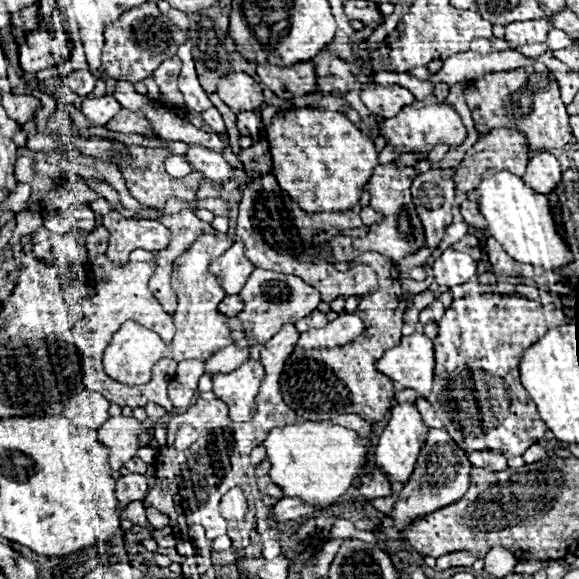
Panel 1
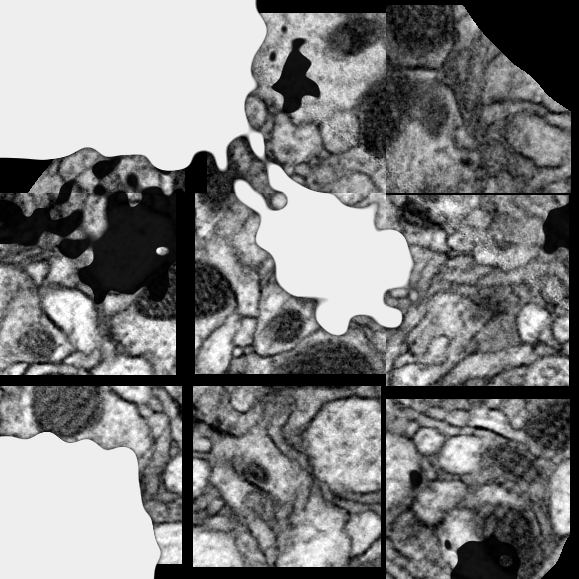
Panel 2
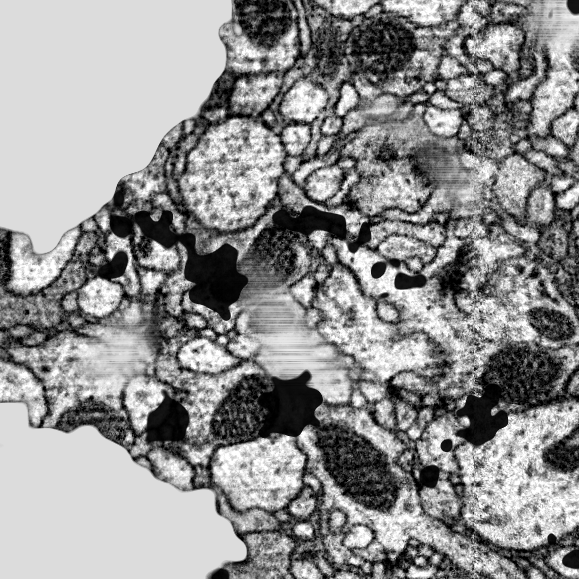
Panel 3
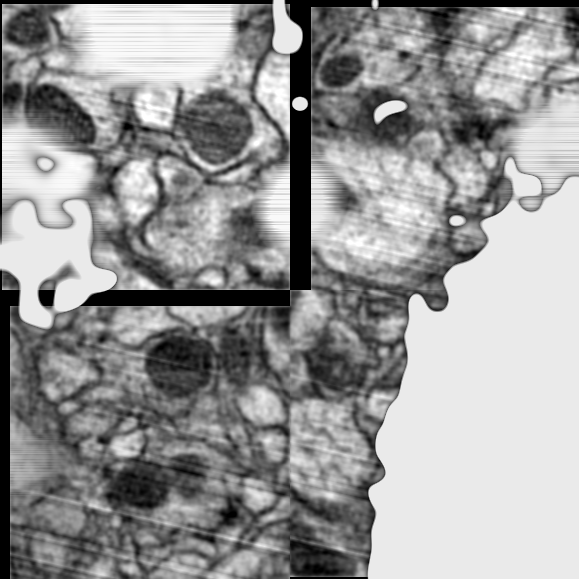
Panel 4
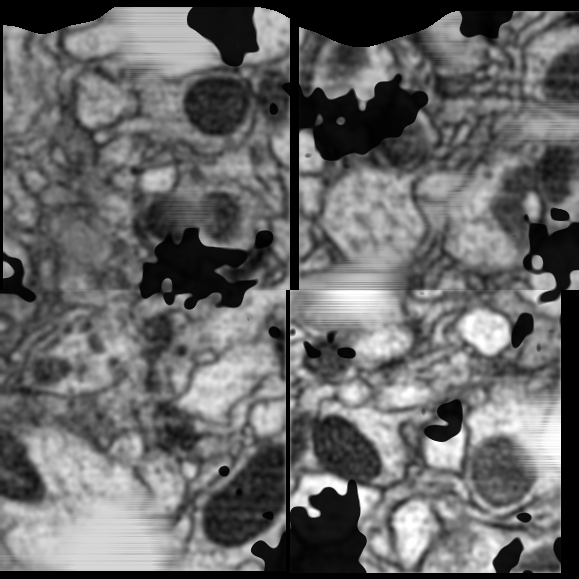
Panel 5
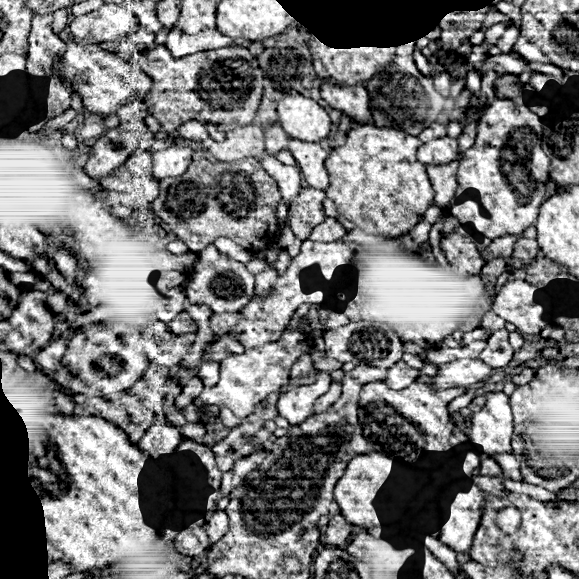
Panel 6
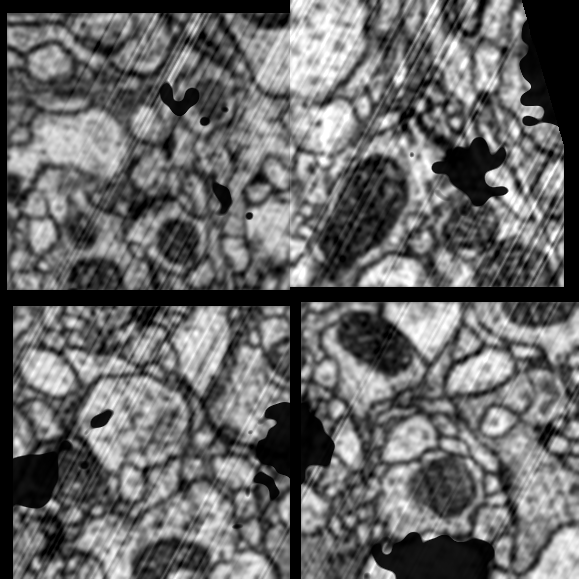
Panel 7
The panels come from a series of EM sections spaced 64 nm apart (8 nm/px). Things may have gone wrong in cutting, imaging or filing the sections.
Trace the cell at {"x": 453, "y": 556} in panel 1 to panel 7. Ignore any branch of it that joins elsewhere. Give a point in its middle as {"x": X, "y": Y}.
{"x": 573, "y": 430}

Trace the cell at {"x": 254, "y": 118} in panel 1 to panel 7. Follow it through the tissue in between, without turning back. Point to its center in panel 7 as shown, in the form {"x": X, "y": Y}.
{"x": 89, "y": 367}

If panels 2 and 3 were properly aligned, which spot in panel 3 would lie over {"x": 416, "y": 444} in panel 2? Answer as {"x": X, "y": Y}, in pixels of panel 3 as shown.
{"x": 283, "y": 147}

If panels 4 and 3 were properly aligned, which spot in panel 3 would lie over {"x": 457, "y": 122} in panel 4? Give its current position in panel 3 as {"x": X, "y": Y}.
{"x": 443, "y": 389}

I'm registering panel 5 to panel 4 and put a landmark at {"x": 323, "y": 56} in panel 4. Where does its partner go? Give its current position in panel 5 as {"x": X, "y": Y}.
{"x": 33, "y": 355}

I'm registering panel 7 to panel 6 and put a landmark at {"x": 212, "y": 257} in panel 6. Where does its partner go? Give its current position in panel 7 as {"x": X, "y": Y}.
{"x": 144, "y": 236}

